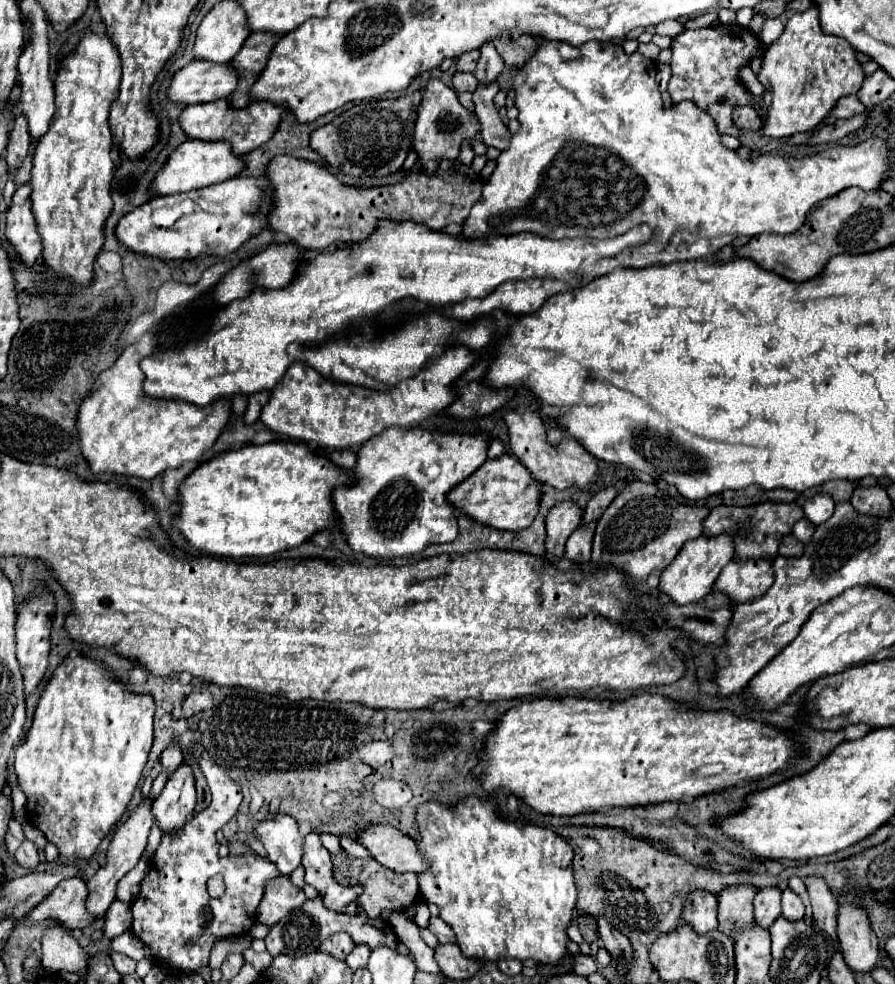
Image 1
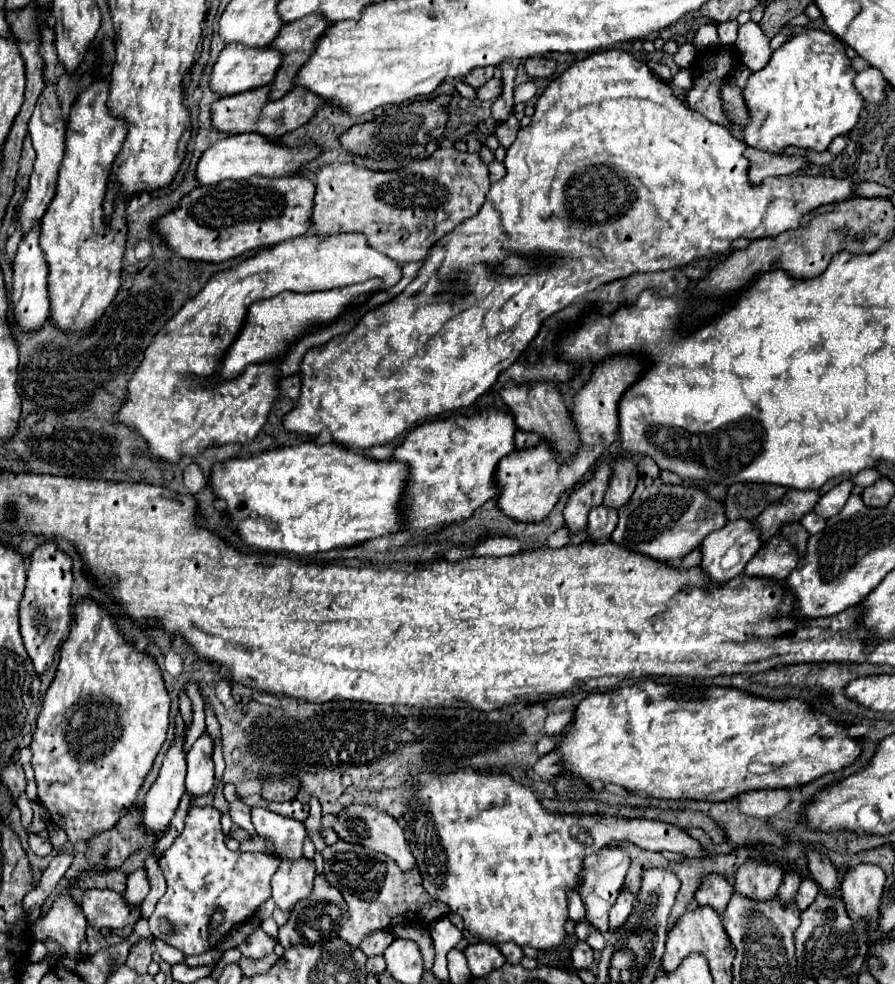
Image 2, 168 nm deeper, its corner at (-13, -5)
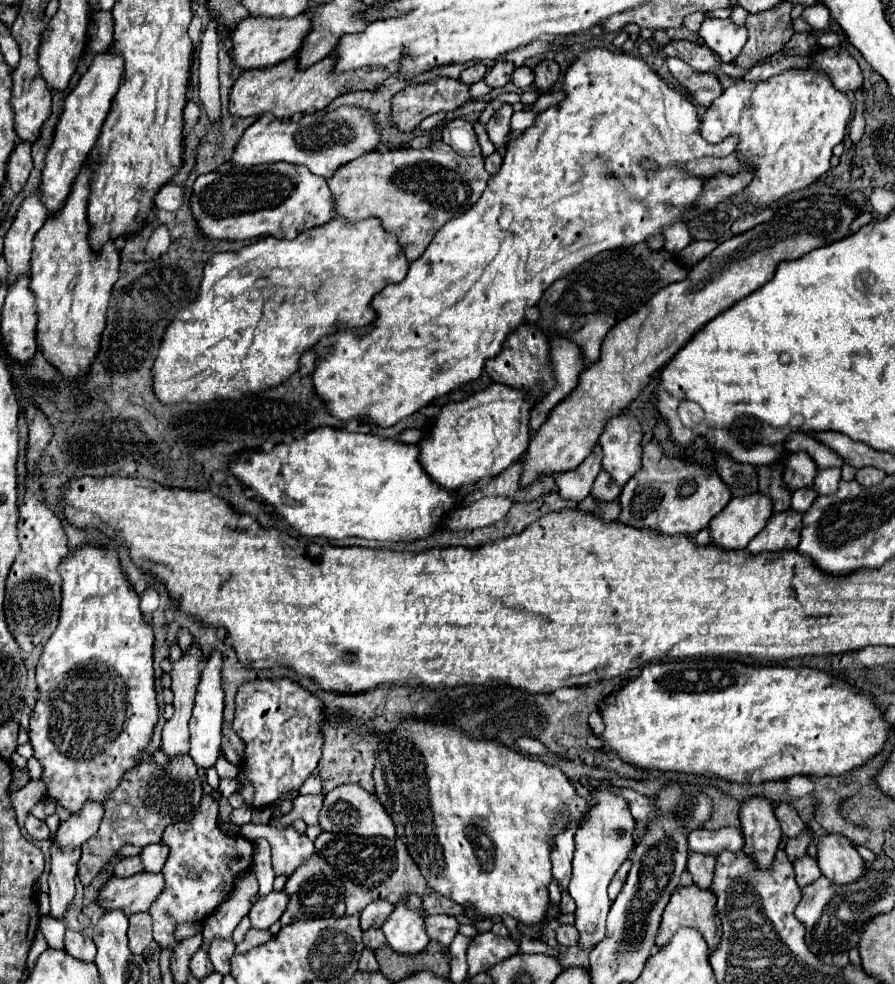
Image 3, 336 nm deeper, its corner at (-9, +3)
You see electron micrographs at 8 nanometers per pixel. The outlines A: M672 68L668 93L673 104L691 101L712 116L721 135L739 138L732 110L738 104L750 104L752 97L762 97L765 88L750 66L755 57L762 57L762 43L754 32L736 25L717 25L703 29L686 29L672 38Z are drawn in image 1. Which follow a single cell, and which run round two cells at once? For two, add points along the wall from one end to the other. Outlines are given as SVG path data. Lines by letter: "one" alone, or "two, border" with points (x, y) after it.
A: two, border (750, 63), (748, 62), (742, 68), (739, 78), (745, 83), (746, 90), (752, 96)

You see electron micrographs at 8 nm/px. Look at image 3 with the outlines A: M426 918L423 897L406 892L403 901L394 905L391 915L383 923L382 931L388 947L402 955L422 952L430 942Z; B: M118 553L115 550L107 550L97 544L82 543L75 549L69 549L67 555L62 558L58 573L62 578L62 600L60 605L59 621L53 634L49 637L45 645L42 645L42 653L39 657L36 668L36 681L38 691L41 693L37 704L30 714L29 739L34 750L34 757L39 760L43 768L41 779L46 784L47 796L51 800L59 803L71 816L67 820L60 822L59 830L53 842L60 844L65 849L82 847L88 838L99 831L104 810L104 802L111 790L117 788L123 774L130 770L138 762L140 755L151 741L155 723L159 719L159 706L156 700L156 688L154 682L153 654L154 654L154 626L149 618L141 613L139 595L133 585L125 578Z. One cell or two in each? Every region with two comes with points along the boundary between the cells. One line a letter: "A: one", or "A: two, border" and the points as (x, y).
A: one
B: two, border (103, 803), (89, 799), (71, 815)

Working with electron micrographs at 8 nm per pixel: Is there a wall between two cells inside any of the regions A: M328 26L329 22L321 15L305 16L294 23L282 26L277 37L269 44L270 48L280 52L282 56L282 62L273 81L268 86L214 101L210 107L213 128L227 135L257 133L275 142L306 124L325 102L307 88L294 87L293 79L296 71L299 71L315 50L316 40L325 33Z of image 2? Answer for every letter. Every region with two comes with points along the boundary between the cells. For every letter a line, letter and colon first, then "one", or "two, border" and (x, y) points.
A: two, border (268, 84), (267, 97), (271, 100), (277, 99), (294, 87)

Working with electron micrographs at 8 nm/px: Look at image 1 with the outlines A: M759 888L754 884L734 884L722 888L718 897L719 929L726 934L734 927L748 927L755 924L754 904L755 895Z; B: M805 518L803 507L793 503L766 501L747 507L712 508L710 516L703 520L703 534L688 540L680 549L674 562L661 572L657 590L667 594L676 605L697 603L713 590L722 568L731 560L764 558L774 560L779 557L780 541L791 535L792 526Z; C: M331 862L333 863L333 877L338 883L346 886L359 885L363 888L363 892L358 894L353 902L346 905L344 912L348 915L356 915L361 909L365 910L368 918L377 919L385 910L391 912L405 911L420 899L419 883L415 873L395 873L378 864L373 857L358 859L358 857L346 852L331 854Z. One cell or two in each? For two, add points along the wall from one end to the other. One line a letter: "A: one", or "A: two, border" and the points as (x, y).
A: one
B: two, border (703, 534), (708, 536), (722, 533), (727, 534), (733, 541), (733, 559)
C: one

